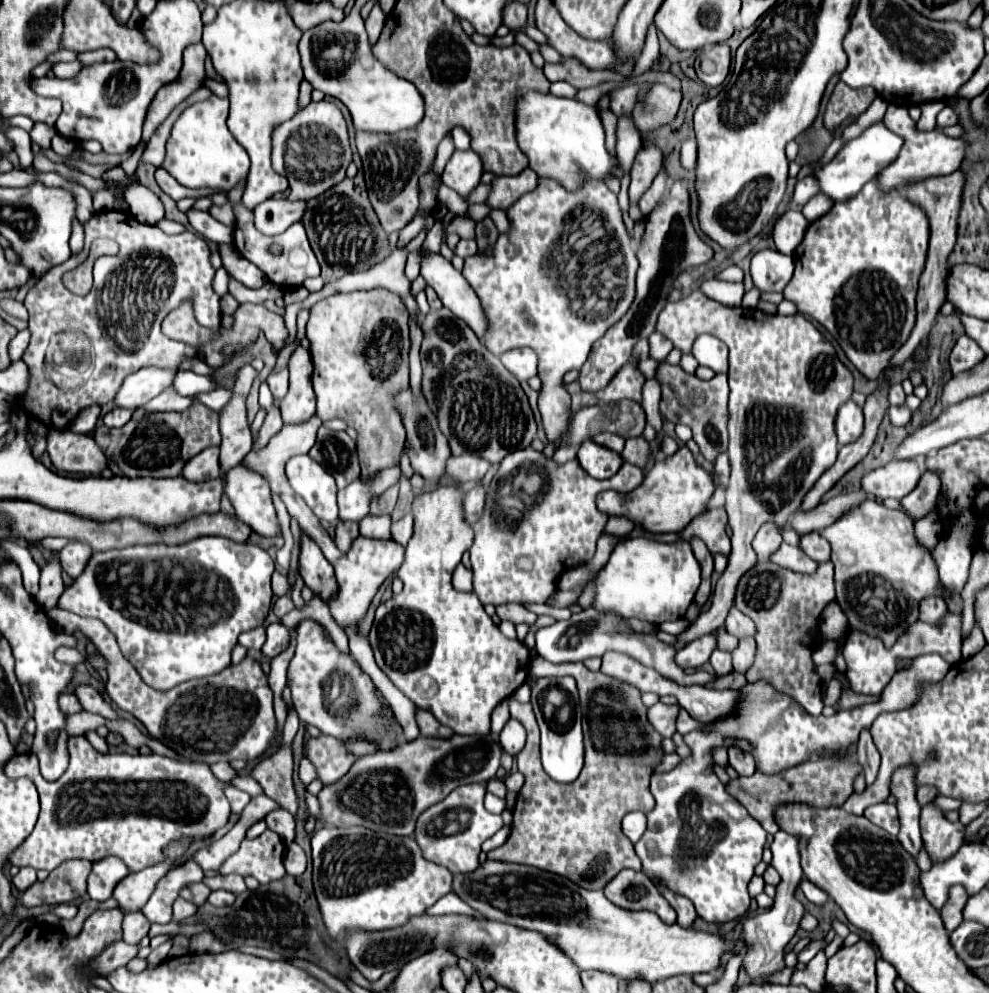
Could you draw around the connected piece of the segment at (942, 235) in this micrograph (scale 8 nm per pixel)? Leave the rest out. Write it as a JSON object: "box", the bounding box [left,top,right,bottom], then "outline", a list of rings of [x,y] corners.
{"box":[890,171,964,365],"outline":[[[954,171],[950,175],[944,177],[930,177],[928,181],[920,181],[920,185],[908,185],[908,189],[902,189],[904,197],[908,197],[914,205],[922,207],[928,215],[930,226],[930,238],[928,245],[928,259],[926,259],[926,267],[924,273],[920,277],[918,286],[918,299],[916,299],[916,309],[918,309],[918,319],[916,325],[912,329],[912,335],[908,337],[908,341],[896,351],[896,355],[892,357],[890,365],[900,365],[904,363],[914,349],[922,343],[924,337],[928,337],[930,327],[934,325],[938,311],[942,307],[942,303],[946,301],[946,273],[948,267],[948,253],[952,251],[954,243],[956,243],[956,219],[958,219],[958,211],[960,211],[960,197],[962,197],[962,187],[964,187],[964,175],[962,171]]]}

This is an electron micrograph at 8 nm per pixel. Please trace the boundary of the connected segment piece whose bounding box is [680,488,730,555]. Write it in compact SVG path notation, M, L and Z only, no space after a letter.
M723 488L721 491L723 491L723 495L719 495L719 500L712 498L706 512L702 513L700 517L696 517L696 521L690 521L690 525L680 533L684 541L690 541L692 535L700 537L712 555L714 553L726 553L726 555L730 553L730 539L724 531L726 521L728 521L724 507L725 492Z

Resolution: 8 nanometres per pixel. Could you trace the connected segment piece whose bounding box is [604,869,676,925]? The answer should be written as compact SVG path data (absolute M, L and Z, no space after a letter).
M632 869L620 871L604 887L604 895L610 895L610 901L622 909L654 911L664 923L668 925L676 923L676 911L660 895L656 885L648 877L644 877L642 871Z

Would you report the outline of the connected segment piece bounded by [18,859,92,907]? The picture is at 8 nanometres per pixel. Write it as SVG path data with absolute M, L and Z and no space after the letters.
M74 859L62 863L54 869L46 881L34 883L26 893L18 895L20 905L38 907L38 905L60 905L74 899L80 899L86 893L86 879L90 875L92 863L84 859Z

